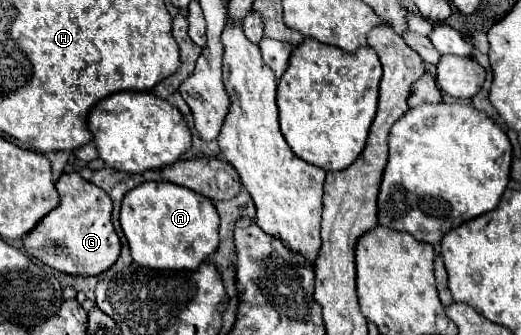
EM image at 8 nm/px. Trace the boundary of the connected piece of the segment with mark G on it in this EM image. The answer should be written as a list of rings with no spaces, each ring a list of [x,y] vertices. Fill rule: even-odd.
[[[79,173],[61,175],[55,187],[59,193],[59,207],[49,211],[41,223],[37,223],[31,233],[23,237],[25,251],[67,275],[99,275],[107,271],[117,261],[121,251],[119,235],[111,225],[109,195],[97,185],[85,181]],[[59,235],[63,235],[63,243]]]

